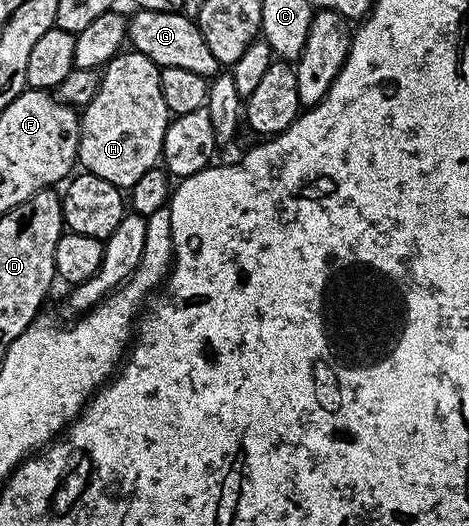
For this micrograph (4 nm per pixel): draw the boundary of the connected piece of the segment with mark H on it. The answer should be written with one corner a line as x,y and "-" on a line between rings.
119,51
109,63
105,64
98,92
83,108
80,117
81,137
77,143
80,167
122,190
133,188
135,182
139,182
139,178
147,174
147,170
158,167
163,150
163,138
167,134
167,126
171,119
167,102
163,102
161,69
142,52

